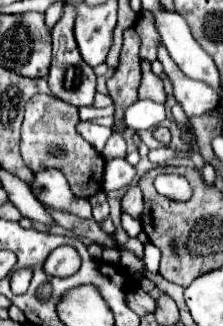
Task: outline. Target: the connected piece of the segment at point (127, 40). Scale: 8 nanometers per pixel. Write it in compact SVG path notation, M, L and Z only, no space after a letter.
M129 27L123 33L123 49L119 55L119 65L107 81L109 97L113 99L113 105L115 105L115 115L113 115L115 117L115 123L113 123L115 131L125 129L125 123L123 123L125 111L129 105L133 105L137 101L137 91L141 85L139 47L141 47L139 35L137 35L135 27Z

